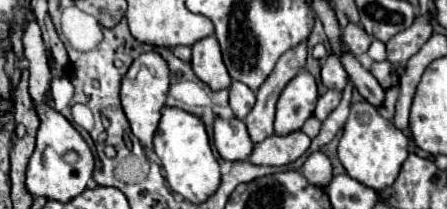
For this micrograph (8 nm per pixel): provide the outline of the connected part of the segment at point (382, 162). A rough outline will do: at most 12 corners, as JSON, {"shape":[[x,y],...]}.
{"shape":[[362,100],[338,144],[352,178],[380,192],[408,154],[406,134]]}

